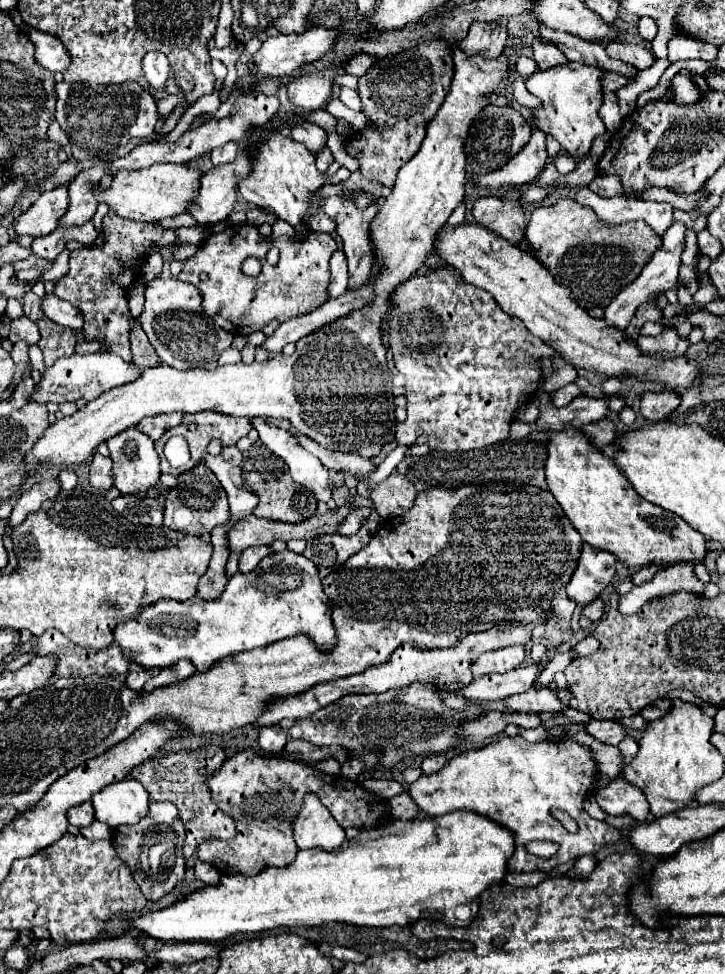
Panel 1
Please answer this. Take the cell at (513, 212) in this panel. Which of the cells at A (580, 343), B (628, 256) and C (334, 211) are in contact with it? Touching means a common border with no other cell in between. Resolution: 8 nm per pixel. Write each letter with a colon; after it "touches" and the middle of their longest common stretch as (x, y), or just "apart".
A: touches (497, 234)
B: touches (525, 229)
C: apart

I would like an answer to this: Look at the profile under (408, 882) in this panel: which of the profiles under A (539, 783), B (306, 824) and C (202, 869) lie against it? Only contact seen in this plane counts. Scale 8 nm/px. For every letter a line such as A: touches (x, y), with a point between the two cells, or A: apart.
A: touches (489, 818)
B: touches (323, 848)
C: touches (216, 884)

